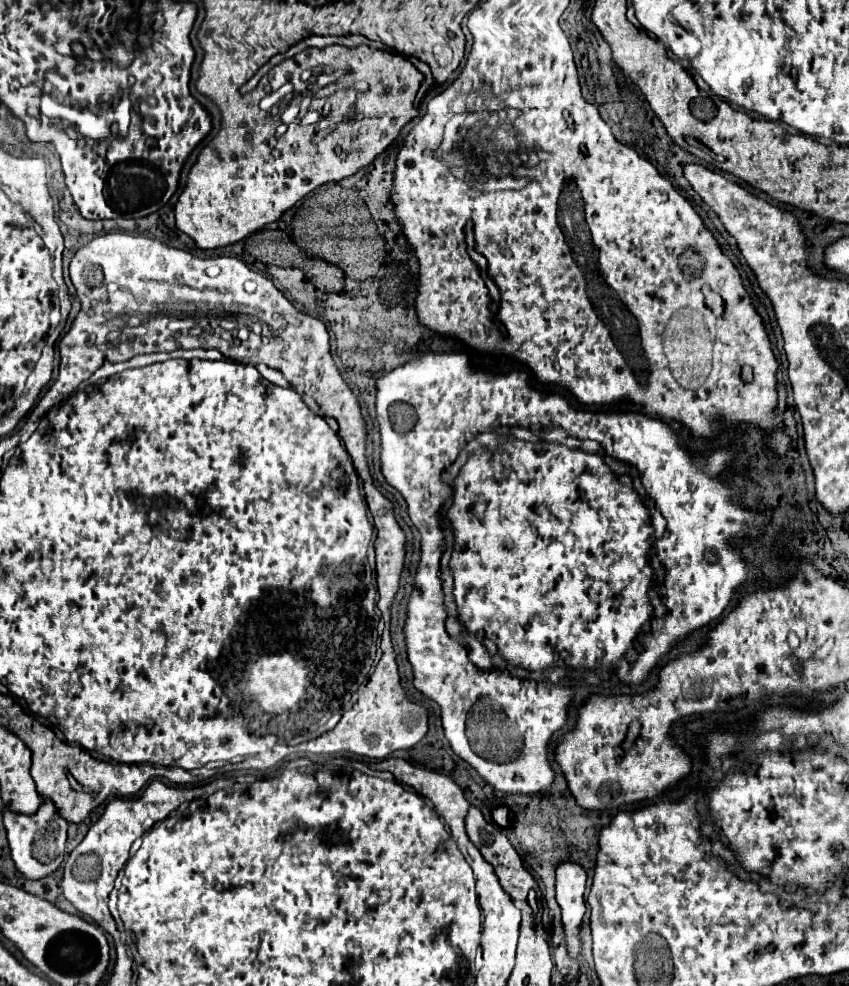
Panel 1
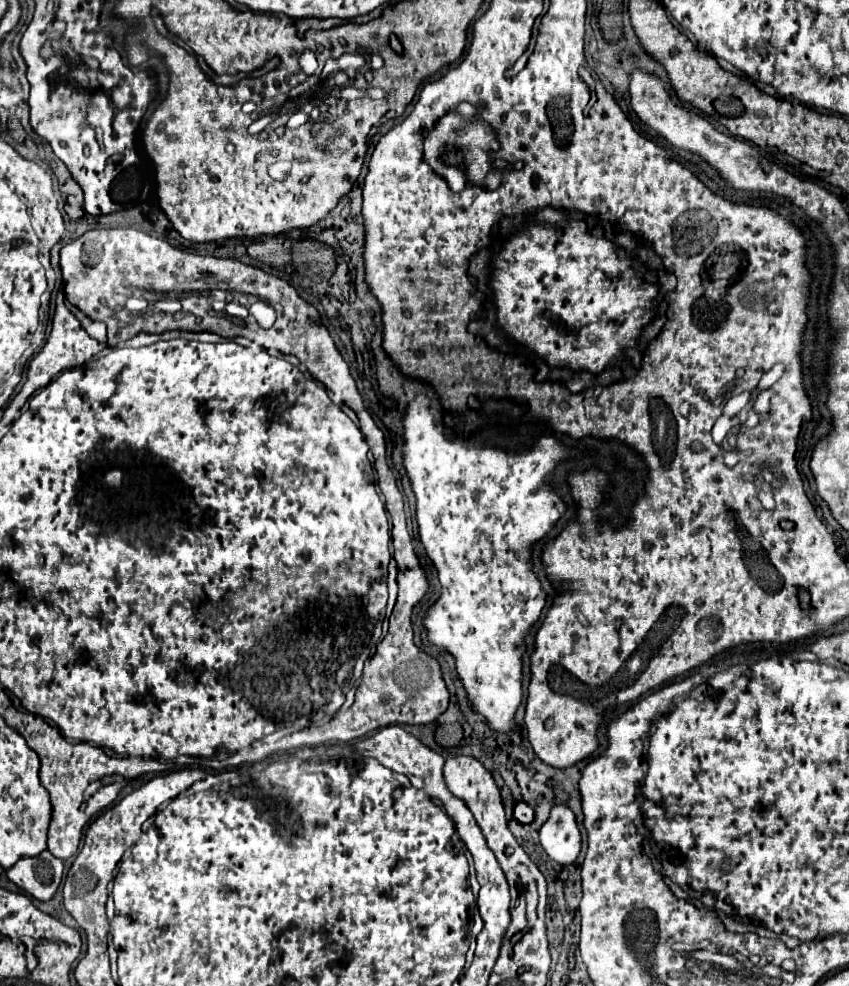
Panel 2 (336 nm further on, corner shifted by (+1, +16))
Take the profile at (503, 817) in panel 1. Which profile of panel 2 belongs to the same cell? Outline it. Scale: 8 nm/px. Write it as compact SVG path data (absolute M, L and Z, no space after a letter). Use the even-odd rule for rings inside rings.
M516 802L516 806L514 806L514 818L518 822L522 822L522 824L528 824L528 822L534 820L534 812L532 812L532 808L526 802Z

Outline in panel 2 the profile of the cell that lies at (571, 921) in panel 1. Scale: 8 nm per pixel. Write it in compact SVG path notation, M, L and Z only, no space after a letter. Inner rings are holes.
M554 806L540 830L540 844L560 866L574 864L580 854L580 830L568 806Z

